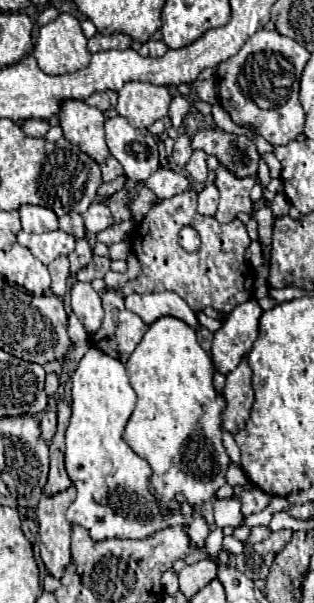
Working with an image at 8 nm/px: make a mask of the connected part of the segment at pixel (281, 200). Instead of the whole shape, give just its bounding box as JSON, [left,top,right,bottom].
[270,192,290,218]

